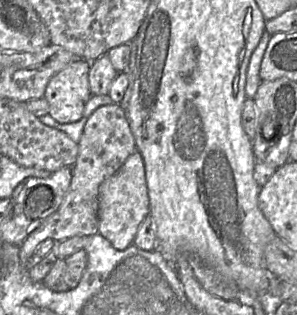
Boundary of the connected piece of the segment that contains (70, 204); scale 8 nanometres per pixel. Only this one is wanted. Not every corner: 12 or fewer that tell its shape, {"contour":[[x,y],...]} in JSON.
{"contour":[[122,106],[85,124],[60,207],[19,246],[98,232],[99,187],[136,150]]}

